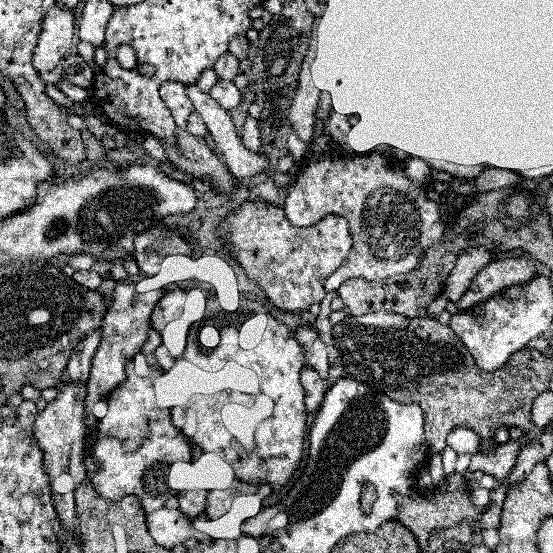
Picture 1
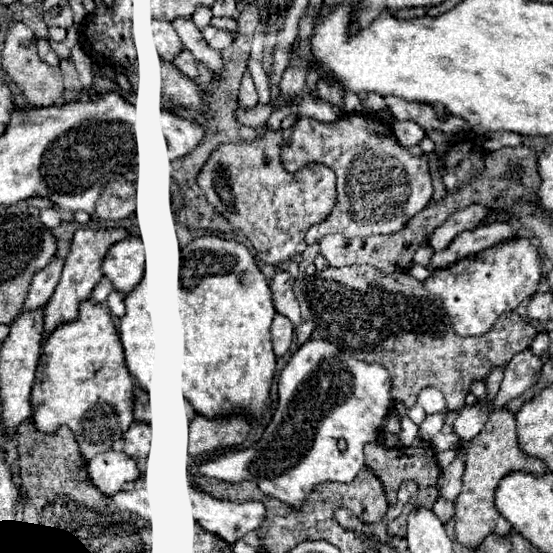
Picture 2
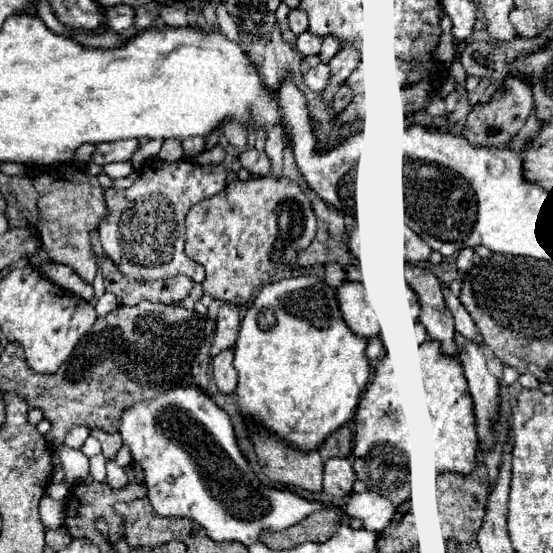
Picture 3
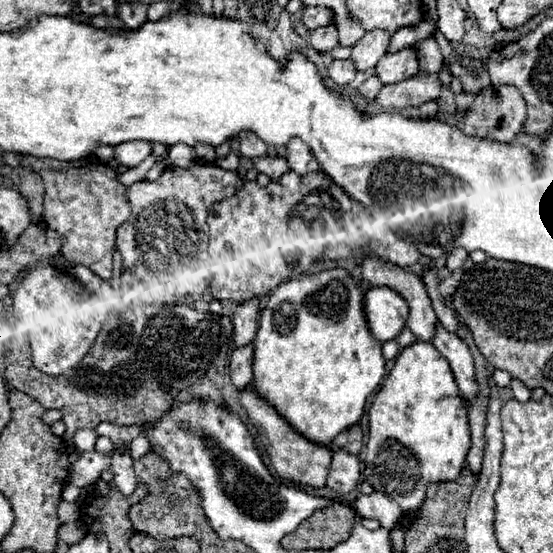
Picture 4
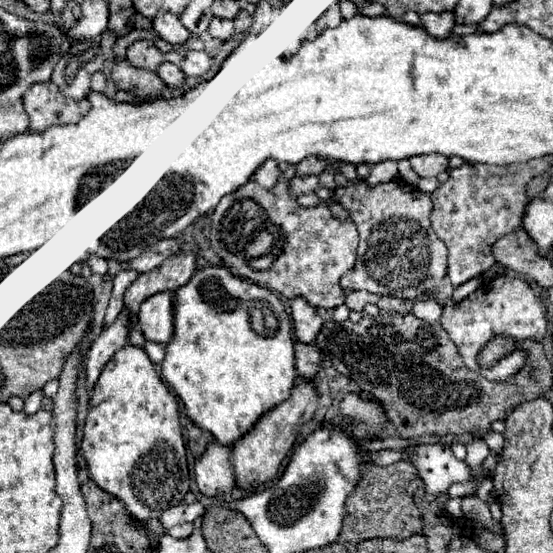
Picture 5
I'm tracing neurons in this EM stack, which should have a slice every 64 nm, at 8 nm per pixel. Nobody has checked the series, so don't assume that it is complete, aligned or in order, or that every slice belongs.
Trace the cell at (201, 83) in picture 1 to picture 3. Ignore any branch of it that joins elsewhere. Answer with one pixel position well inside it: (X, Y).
(329, 46)

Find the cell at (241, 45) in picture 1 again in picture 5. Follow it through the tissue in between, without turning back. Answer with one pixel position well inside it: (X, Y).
(228, 9)

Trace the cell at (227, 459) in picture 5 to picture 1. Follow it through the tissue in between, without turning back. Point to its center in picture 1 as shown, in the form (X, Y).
(193, 498)

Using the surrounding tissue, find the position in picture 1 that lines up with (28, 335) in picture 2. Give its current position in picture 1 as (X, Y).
(74, 396)

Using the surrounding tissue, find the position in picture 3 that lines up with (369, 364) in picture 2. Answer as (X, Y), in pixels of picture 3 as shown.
(133, 400)

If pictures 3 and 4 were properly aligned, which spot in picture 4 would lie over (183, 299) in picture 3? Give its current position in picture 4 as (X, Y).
(193, 298)

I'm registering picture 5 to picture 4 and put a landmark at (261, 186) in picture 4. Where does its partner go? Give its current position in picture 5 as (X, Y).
(307, 198)

